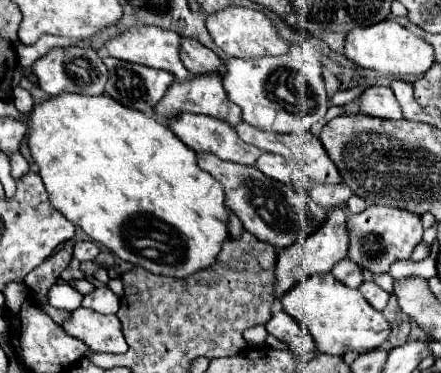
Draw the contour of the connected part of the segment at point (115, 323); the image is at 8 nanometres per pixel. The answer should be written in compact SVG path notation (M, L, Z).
M79 307L63 321L63 329L73 337L83 339L93 353L125 353L129 349L117 315L103 315Z

